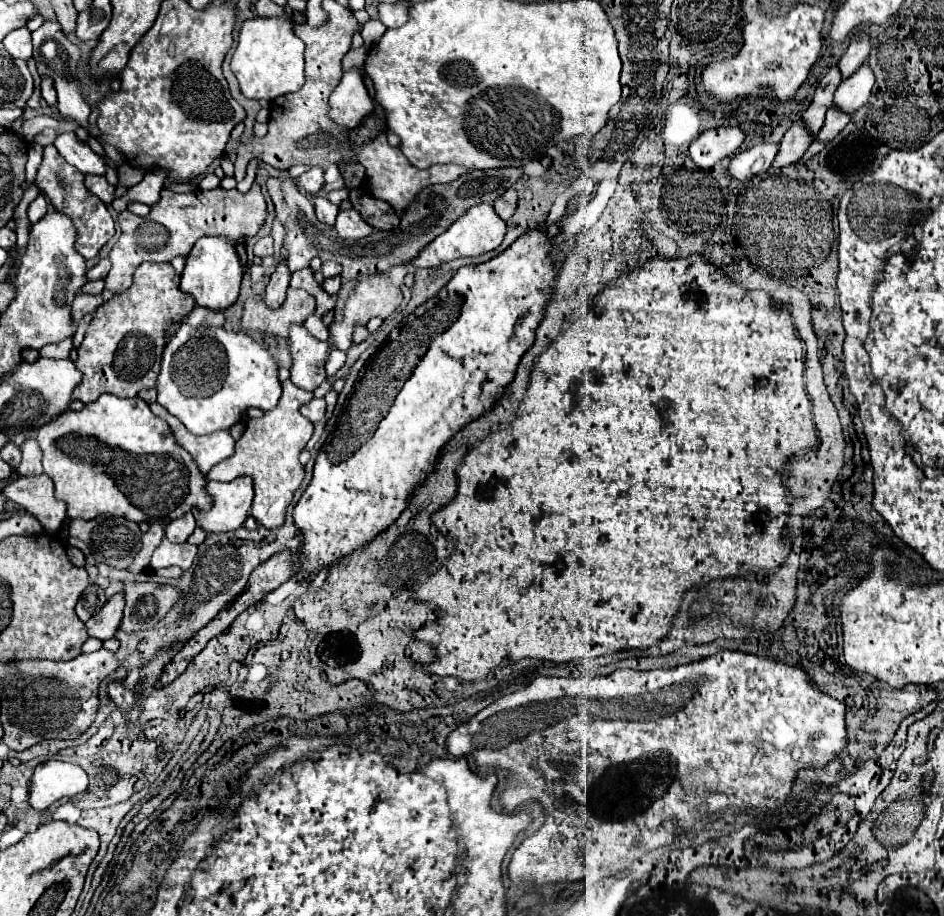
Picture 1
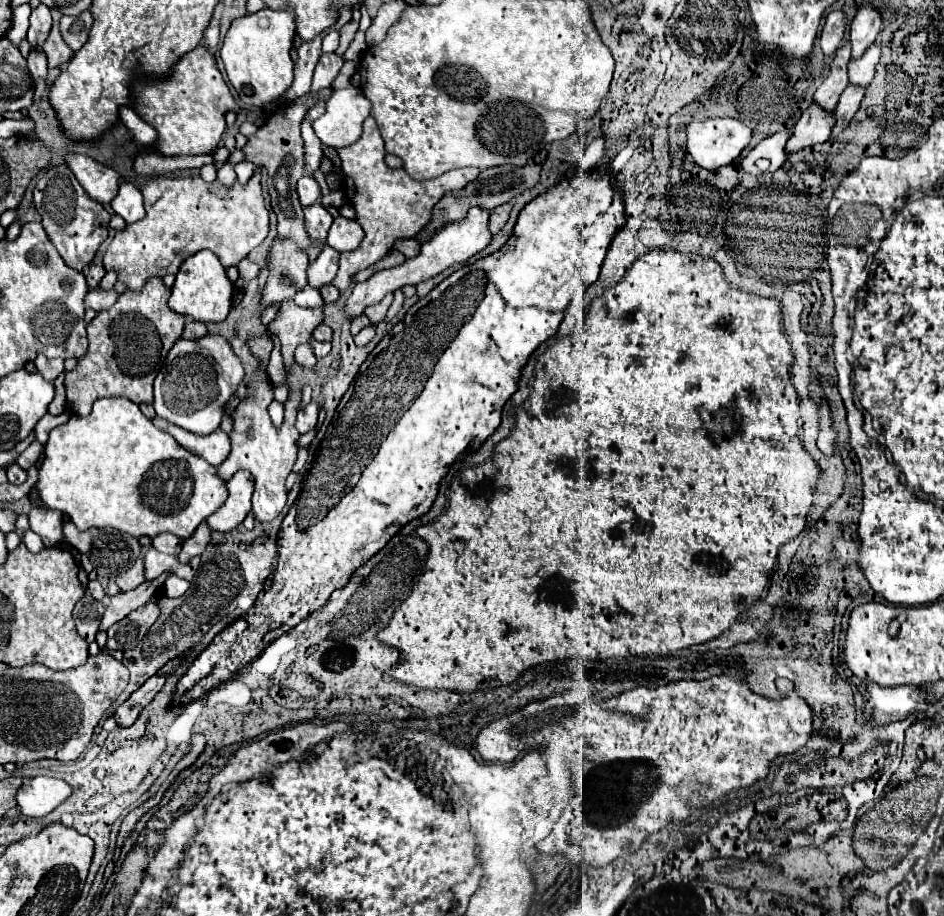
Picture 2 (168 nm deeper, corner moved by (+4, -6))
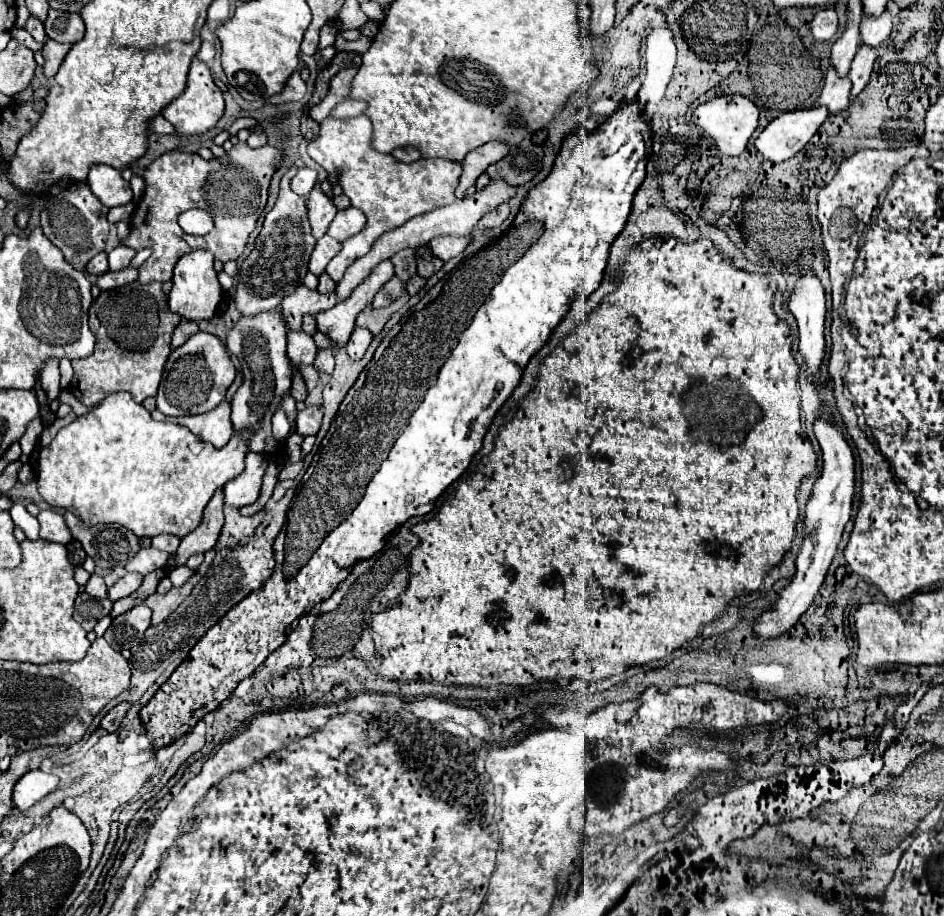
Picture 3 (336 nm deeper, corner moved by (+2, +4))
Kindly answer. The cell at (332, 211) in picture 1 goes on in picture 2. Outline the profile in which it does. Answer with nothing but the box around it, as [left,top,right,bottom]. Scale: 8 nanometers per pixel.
[305,203,333,263]

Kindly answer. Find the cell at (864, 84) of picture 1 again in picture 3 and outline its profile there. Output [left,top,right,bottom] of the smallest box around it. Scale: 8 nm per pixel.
[861,11,891,49]

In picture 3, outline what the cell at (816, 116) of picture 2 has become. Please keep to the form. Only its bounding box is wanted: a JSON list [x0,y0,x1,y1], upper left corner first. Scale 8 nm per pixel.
[815,67,849,113]

